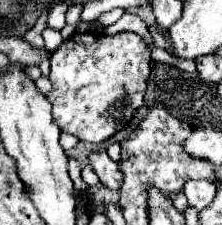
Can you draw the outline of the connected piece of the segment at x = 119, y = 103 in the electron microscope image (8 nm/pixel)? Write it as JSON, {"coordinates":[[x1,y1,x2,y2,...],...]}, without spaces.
{"coordinates":[[76,31,50,55,52,91,46,97,52,103,52,119,64,133,72,133,80,141,104,143,122,131,142,107,148,77,150,49,140,35,122,31,108,37]]}

